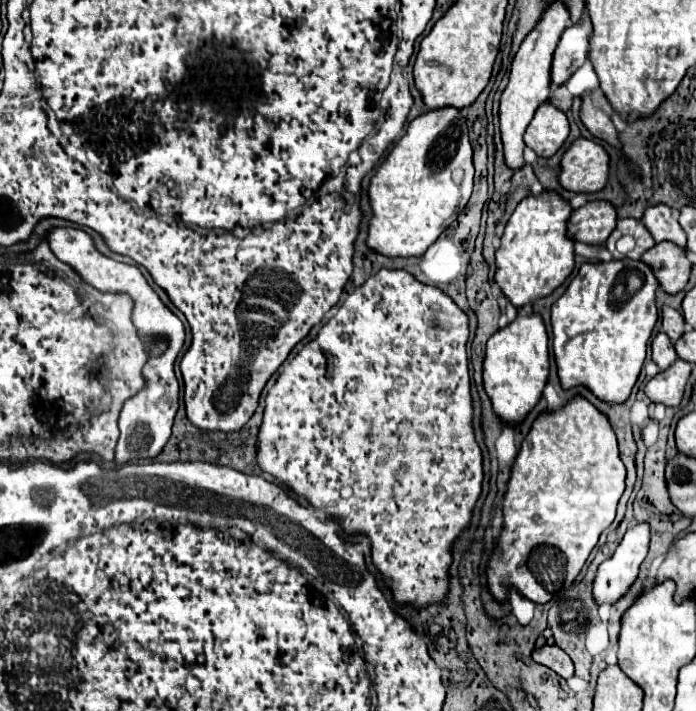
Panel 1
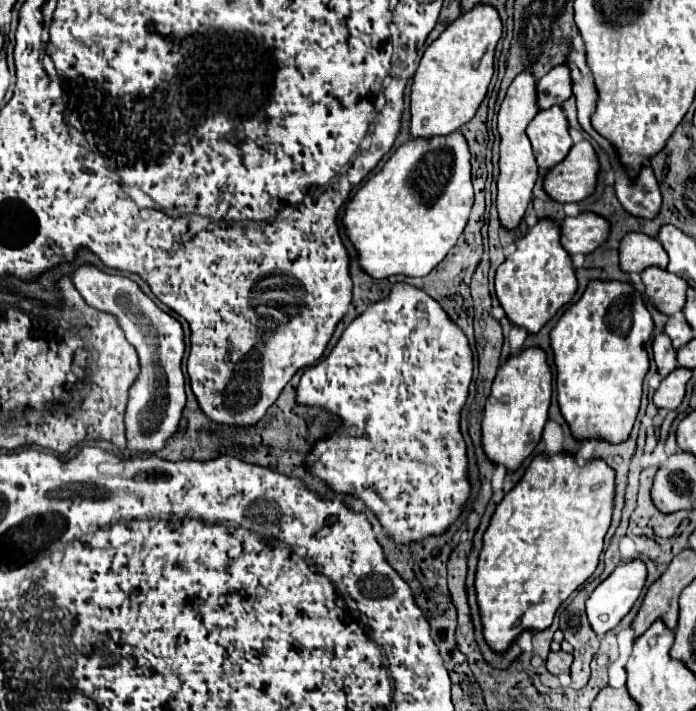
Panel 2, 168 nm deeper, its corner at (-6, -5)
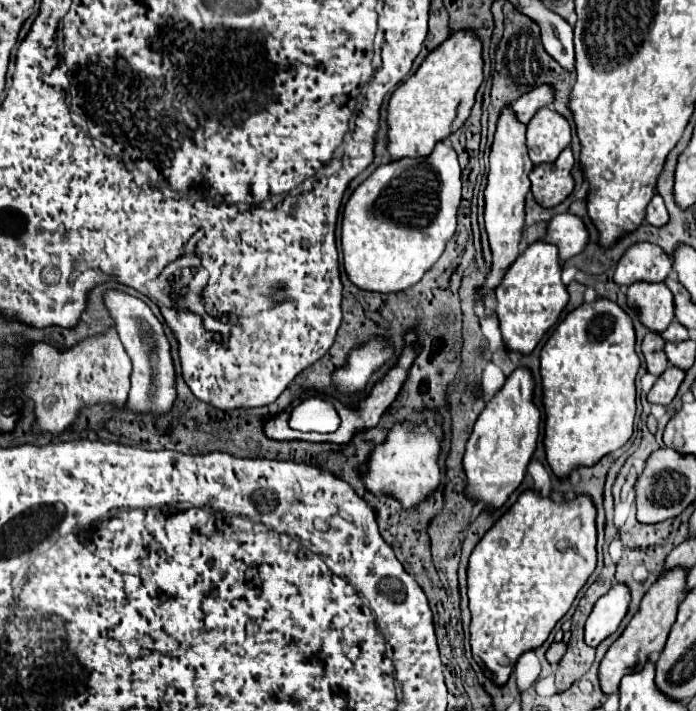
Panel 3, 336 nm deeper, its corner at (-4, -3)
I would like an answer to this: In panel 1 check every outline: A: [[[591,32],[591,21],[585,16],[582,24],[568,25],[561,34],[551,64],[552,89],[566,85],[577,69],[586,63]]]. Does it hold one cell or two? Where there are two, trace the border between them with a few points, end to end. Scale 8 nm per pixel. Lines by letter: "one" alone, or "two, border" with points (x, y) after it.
A: one

